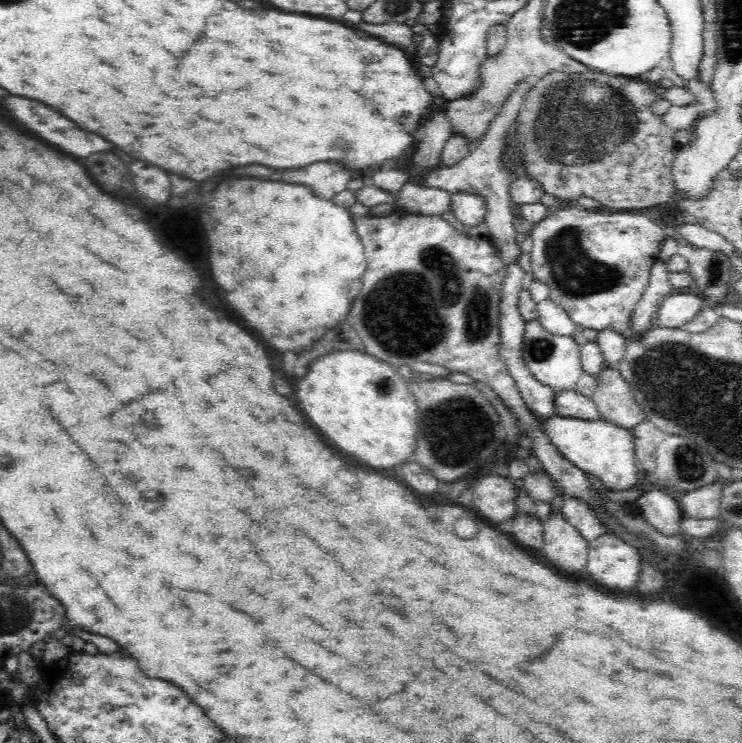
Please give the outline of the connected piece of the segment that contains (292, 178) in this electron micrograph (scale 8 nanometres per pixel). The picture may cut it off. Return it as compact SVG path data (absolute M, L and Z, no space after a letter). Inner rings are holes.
M316 162L312 166L302 166L298 170L278 170L278 178L290 184L310 186L320 198L332 198L352 180L340 164L334 162Z

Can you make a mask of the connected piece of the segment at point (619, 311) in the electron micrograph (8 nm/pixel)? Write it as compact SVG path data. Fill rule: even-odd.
M576 206L555 209L544 220L533 224L529 233L533 240L529 252L533 278L548 286L550 301L564 309L574 324L599 332L611 329L630 340L634 337L632 313L648 288L652 265L659 258L661 244L668 233L663 229L644 211L598 214Z

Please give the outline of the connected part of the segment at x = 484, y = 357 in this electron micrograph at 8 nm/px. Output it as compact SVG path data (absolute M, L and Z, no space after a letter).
M399 207L386 216L368 214L354 221L355 231L365 248L367 269L363 274L362 289L348 312L348 322L354 326L354 330L358 330L365 352L396 368L412 367L417 362L431 363L448 368L452 375L457 372L467 374L476 382L490 385L516 417L521 434L532 439L532 454L539 460L542 470L561 488L562 494L596 504L596 489L592 489L586 473L563 458L550 443L543 426L526 406L516 381L501 358L499 303L506 267L489 236L467 236L442 217L410 214Z

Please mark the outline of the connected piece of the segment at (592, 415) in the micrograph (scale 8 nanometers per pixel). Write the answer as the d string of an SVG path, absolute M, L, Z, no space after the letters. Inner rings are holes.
M554 390L556 412L560 416L600 420L601 414L591 398L578 394L575 390Z

